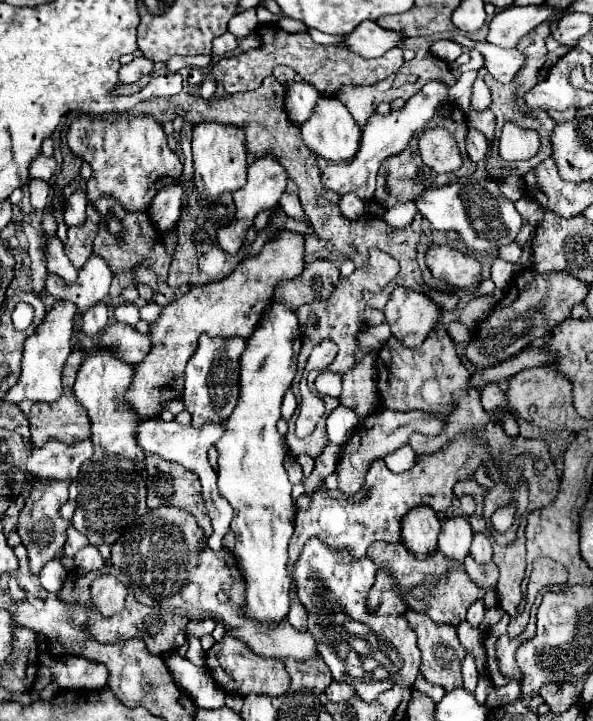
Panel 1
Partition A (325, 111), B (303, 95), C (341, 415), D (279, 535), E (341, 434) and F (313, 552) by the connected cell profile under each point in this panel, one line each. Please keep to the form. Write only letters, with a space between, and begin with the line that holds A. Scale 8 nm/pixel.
A
B
C E
D
F

